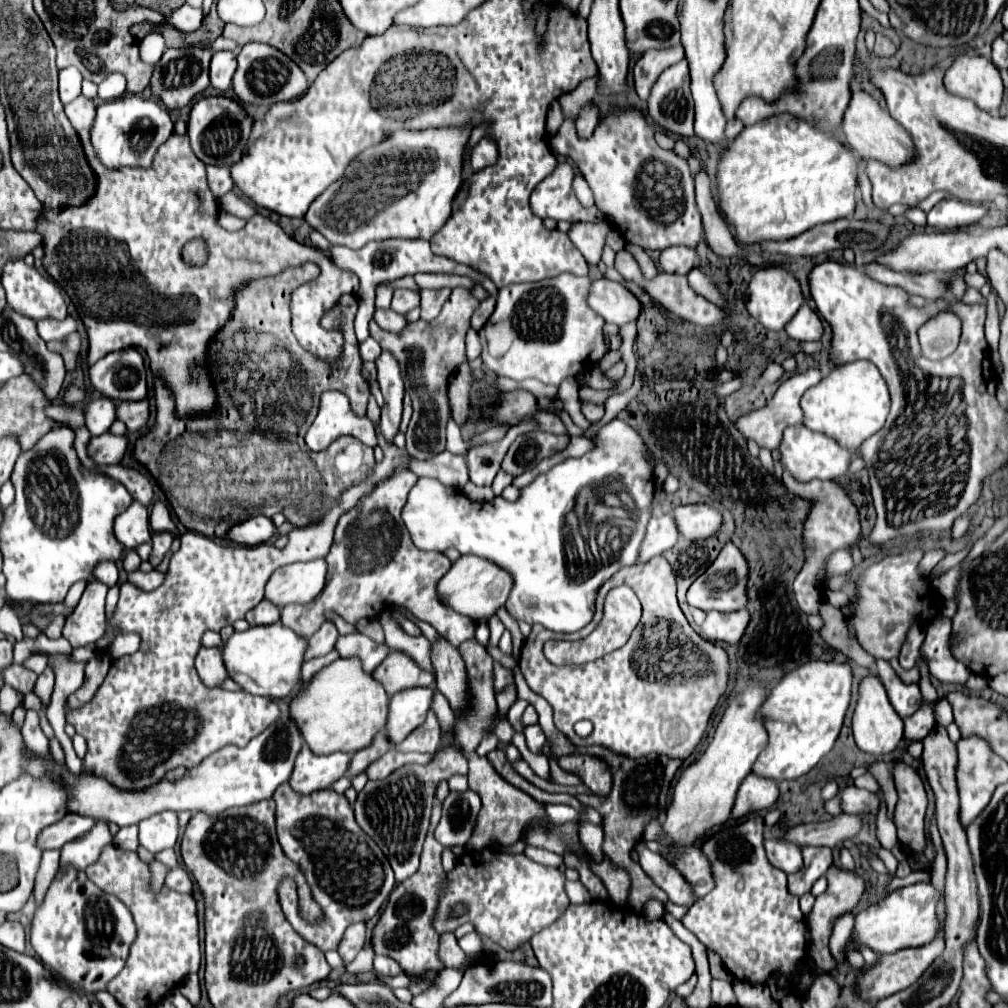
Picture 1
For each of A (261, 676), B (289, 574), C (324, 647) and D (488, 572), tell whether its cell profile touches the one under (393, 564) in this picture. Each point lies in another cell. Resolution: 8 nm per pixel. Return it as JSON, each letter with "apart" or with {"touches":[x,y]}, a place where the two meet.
{"A":{"touches":[293,630]},"B":{"touches":[317,594]},"C":{"touches":[318,629]},"D":{"touches":[446,603]}}

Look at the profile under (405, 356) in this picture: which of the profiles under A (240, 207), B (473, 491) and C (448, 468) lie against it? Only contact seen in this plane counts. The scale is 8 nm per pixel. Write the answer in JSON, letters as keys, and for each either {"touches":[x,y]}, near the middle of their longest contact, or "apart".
{"A":"apart","B":"apart","C":{"touches":[422,459]}}

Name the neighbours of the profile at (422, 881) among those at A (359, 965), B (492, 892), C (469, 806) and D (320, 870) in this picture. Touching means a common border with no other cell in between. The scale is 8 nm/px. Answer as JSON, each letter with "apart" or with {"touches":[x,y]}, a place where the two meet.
{"A":{"touches":[373,948]},"B":{"touches":[437,906]},"C":{"touches":[435,828]},"D":{"touches":[388,897]}}

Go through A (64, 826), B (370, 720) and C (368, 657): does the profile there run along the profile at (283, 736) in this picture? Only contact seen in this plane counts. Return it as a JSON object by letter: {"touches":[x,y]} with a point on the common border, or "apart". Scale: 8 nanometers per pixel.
{"A":{"touches":[83,814]},"B":{"touches":[297,727]},"C":"apart"}

